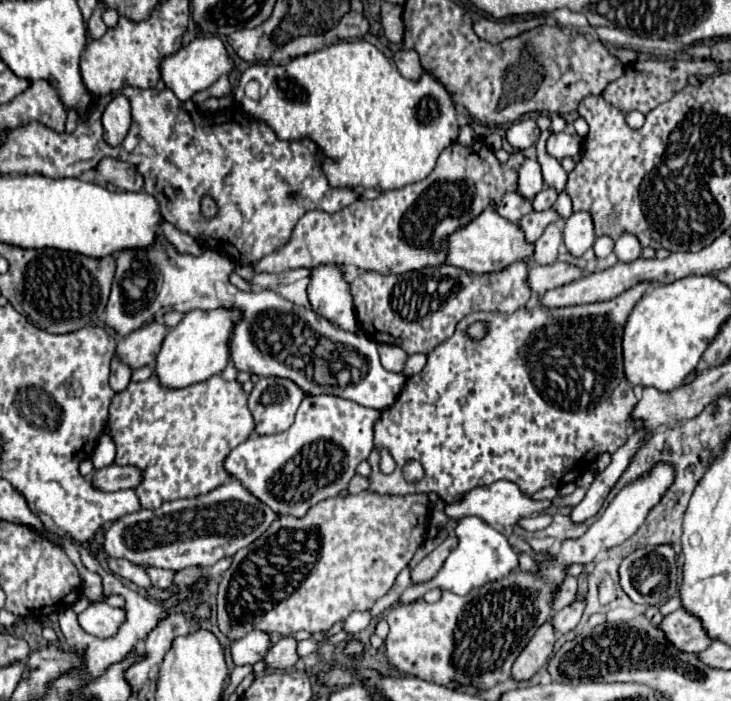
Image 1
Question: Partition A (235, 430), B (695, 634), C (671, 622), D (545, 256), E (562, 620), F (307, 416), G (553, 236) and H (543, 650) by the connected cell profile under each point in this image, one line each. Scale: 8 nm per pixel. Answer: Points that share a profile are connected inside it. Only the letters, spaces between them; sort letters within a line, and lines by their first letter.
A
B C
D G
E
F
H

